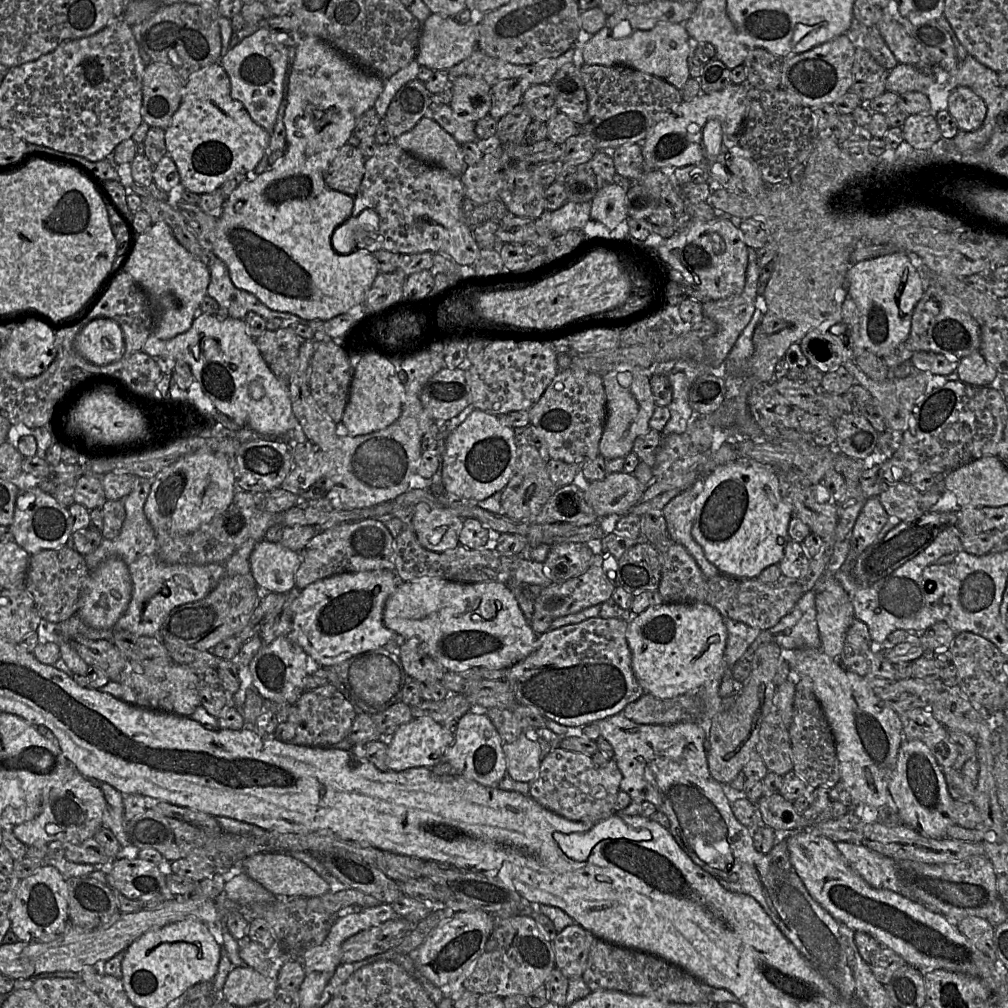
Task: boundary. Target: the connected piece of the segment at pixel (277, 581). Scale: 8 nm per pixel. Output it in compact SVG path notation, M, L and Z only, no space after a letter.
M262 539L250 555L251 576L262 592L287 594L295 589L300 555L278 543Z

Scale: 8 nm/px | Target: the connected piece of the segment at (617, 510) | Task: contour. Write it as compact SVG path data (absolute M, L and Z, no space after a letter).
M609 473L603 480L583 483L586 502L599 518L610 514L623 516L647 489L634 474Z

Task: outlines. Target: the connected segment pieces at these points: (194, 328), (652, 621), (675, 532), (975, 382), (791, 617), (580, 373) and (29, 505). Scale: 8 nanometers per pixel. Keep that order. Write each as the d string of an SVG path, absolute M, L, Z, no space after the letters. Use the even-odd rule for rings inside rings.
M198 313L189 330L170 340L161 340L151 333L142 351L153 358L172 356L185 361L216 409L239 425L270 437L286 437L289 430L299 427L292 411L289 387L271 371L243 319L219 320L214 315ZM252 382L259 382L263 388L264 394L259 399L250 393Z
M707 602L650 606L633 615L626 630L634 675L645 693L659 699L677 698L709 681L723 662L727 636L724 617Z
M697 481L690 489L670 500L663 509L669 536L672 541L683 545L706 578L721 574L705 557L702 547L692 535L696 515L696 498L703 488L703 481Z
M980 351L962 358L956 373L960 381L973 386L992 386L1000 378L996 369L986 361Z
M813 590L805 592L795 608L775 626L761 631L741 659L752 662L754 652L769 642L775 642L781 649L821 648Z
M568 368L559 371L545 390L539 401L529 410L530 424L538 430L545 444L545 456L561 460L579 468L595 459L599 453L599 444L607 417L606 395L602 376L582 368Z
M38 486L19 491L10 528L13 541L30 555L42 550L67 546L73 534L72 518L68 508L61 505L53 495L43 492Z

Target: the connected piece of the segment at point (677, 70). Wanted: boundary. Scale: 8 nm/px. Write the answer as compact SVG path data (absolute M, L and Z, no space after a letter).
M628 21L612 22L581 46L581 64L623 65L662 78L679 90L690 80L689 33L677 25L660 25L648 30L634 29Z

